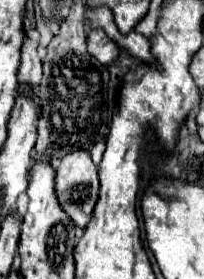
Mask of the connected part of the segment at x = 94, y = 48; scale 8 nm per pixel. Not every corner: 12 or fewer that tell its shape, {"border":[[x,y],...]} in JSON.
{"border":[[102,31],[88,33],[88,51],[102,65],[120,55],[120,47]]}

